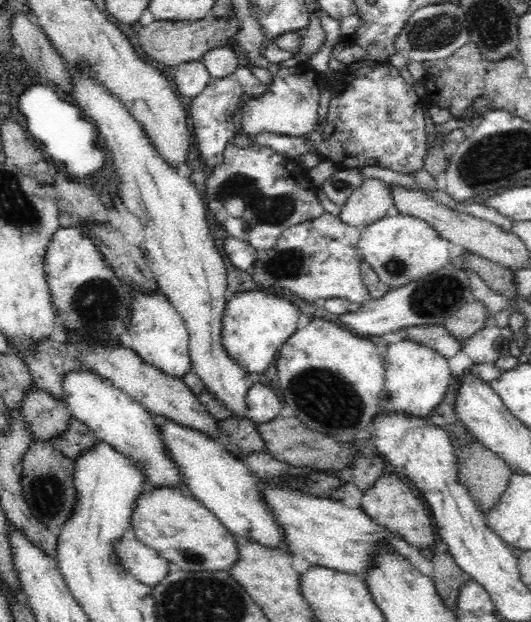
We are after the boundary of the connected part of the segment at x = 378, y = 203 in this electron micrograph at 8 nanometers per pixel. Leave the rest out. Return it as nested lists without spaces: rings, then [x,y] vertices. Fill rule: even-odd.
[[[366,178],[352,191],[337,215],[350,225],[364,228],[394,212],[394,208],[392,185],[380,178]]]

